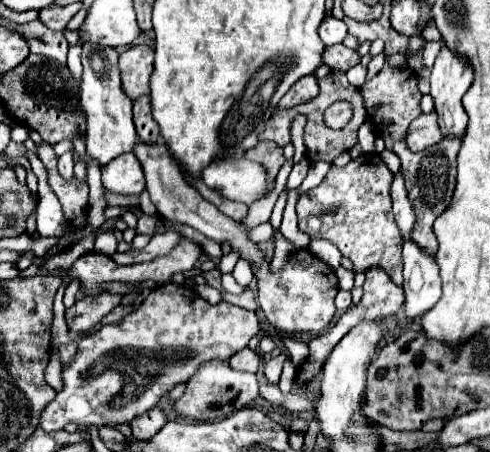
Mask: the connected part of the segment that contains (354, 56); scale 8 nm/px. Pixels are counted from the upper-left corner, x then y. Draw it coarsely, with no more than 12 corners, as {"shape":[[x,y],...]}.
{"shape":[[325,46],[321,58],[333,70],[347,72],[359,64],[357,50]]}

